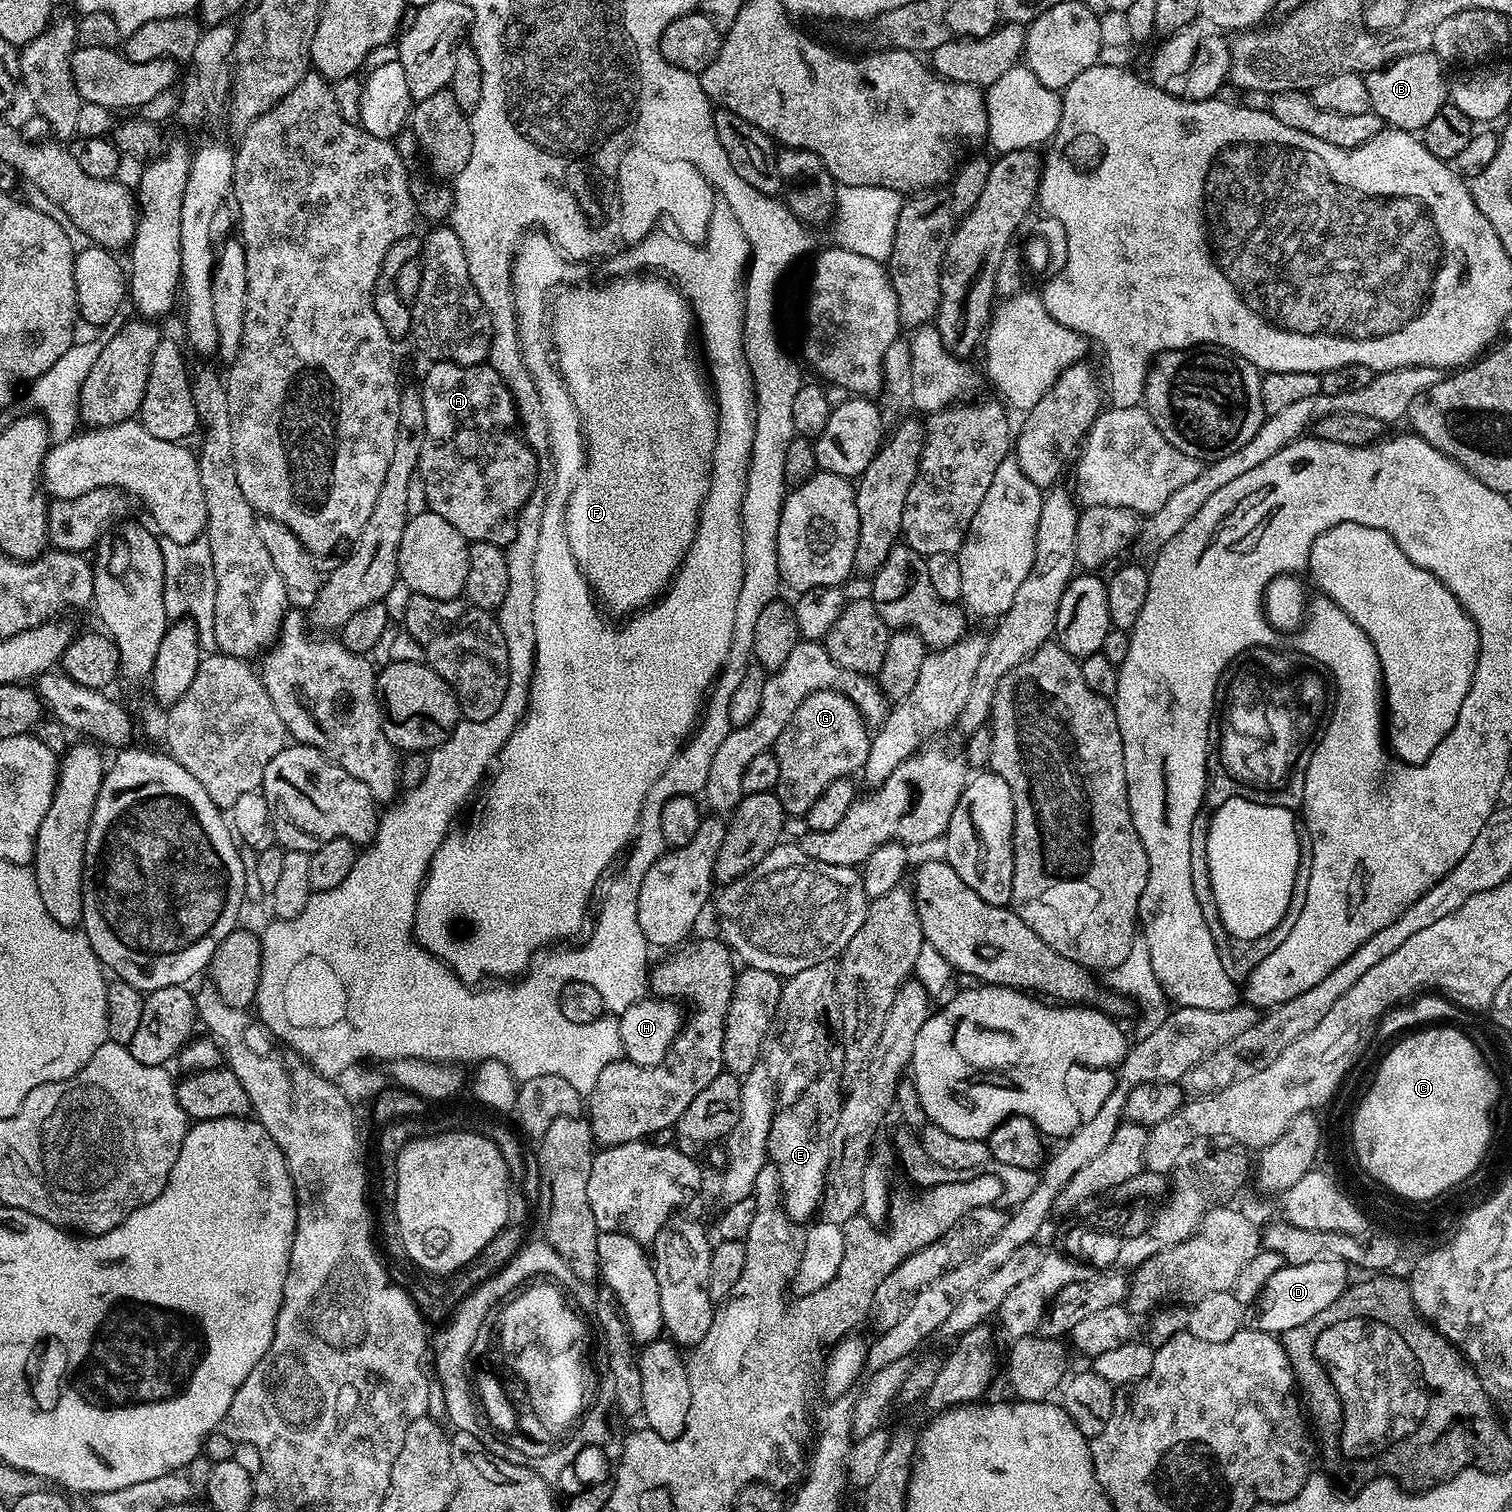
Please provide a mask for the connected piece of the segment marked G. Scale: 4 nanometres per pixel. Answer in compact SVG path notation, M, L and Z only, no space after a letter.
M835 689L812 692L803 700L795 711L793 721L784 728L773 744L772 751L778 760L778 782L776 797L789 817L805 817L818 795L830 782L847 779L852 773L859 773L869 757L871 735L867 724L862 719L859 710L847 695Z

